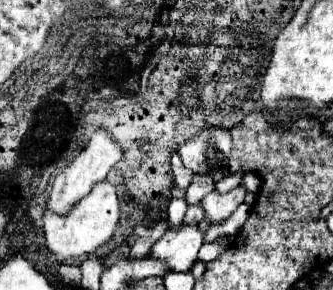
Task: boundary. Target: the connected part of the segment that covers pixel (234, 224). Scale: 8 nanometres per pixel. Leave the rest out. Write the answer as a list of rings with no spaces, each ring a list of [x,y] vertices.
[[[240,204],[238,210],[236,210],[224,224],[212,224],[212,226],[208,228],[208,232],[206,232],[206,242],[212,242],[212,240],[218,238],[218,236],[236,236],[236,234],[240,232],[240,228],[244,226],[246,218],[248,218],[248,210],[250,210],[250,208],[248,208],[246,204]]]

